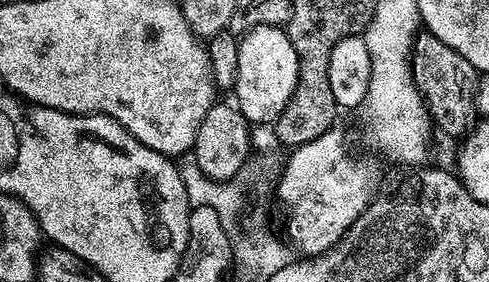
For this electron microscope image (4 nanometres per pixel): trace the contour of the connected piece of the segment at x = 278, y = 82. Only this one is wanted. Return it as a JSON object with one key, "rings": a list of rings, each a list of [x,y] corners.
{"rings":[[[255,26],[238,39],[237,45],[239,64],[231,89],[232,95],[237,95],[237,108],[243,118],[249,120],[250,125],[276,125],[279,114],[283,114],[283,106],[287,106],[299,78],[299,58],[295,58],[295,46],[291,46],[288,31],[281,26]]]}

